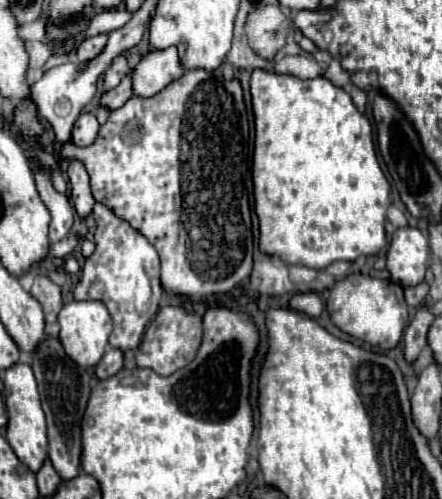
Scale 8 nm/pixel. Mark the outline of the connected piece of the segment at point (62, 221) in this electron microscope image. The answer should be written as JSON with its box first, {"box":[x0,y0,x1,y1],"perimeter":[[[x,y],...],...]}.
{"box":[34,164,74,244],"perimeter":[[[42,164],[38,166],[38,170],[34,170],[34,174],[36,174],[36,184],[38,184],[40,198],[46,204],[46,208],[50,210],[50,216],[52,216],[52,222],[50,222],[50,242],[56,244],[62,238],[66,238],[66,234],[70,232],[72,220],[74,220],[74,208],[72,208],[70,200],[64,194],[54,190],[54,186],[50,182],[50,176],[44,170]]]}

